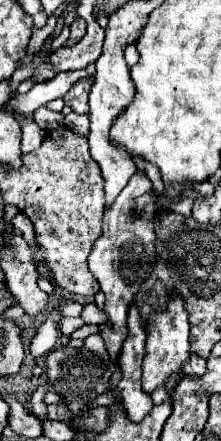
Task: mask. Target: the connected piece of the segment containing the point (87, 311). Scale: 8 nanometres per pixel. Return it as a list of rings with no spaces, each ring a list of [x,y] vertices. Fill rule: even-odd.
[[[89,303],[83,307],[81,318],[87,325],[100,325],[107,321],[106,314],[94,303]]]

